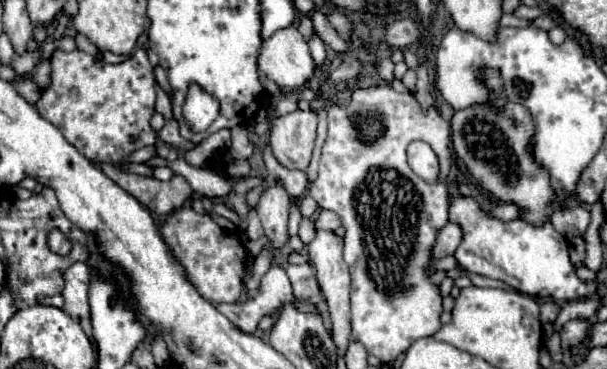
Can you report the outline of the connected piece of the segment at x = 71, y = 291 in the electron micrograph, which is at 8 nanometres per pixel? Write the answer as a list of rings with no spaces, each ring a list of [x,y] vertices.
[[[75,262],[65,272],[65,312],[73,318],[87,318],[89,304],[87,304],[87,290],[89,290],[89,266],[85,262]]]

